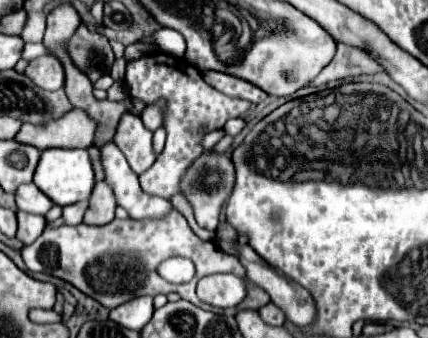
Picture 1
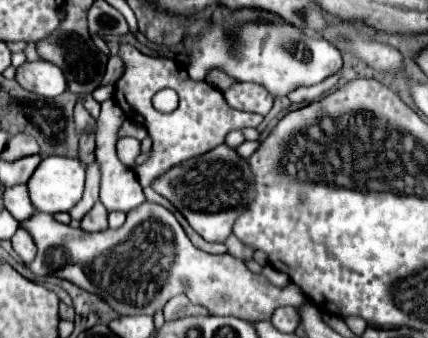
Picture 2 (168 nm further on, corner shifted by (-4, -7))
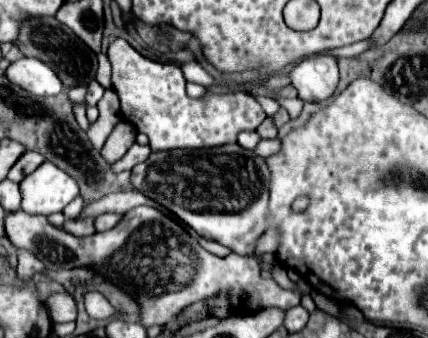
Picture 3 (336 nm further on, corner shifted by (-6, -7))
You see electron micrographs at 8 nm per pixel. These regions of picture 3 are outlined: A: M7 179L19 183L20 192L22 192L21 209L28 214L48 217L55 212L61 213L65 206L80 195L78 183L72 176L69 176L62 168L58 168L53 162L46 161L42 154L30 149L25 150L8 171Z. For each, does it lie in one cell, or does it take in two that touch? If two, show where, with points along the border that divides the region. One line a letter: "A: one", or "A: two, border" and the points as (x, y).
A: two, border (45, 161), (32, 171), (19, 183)

